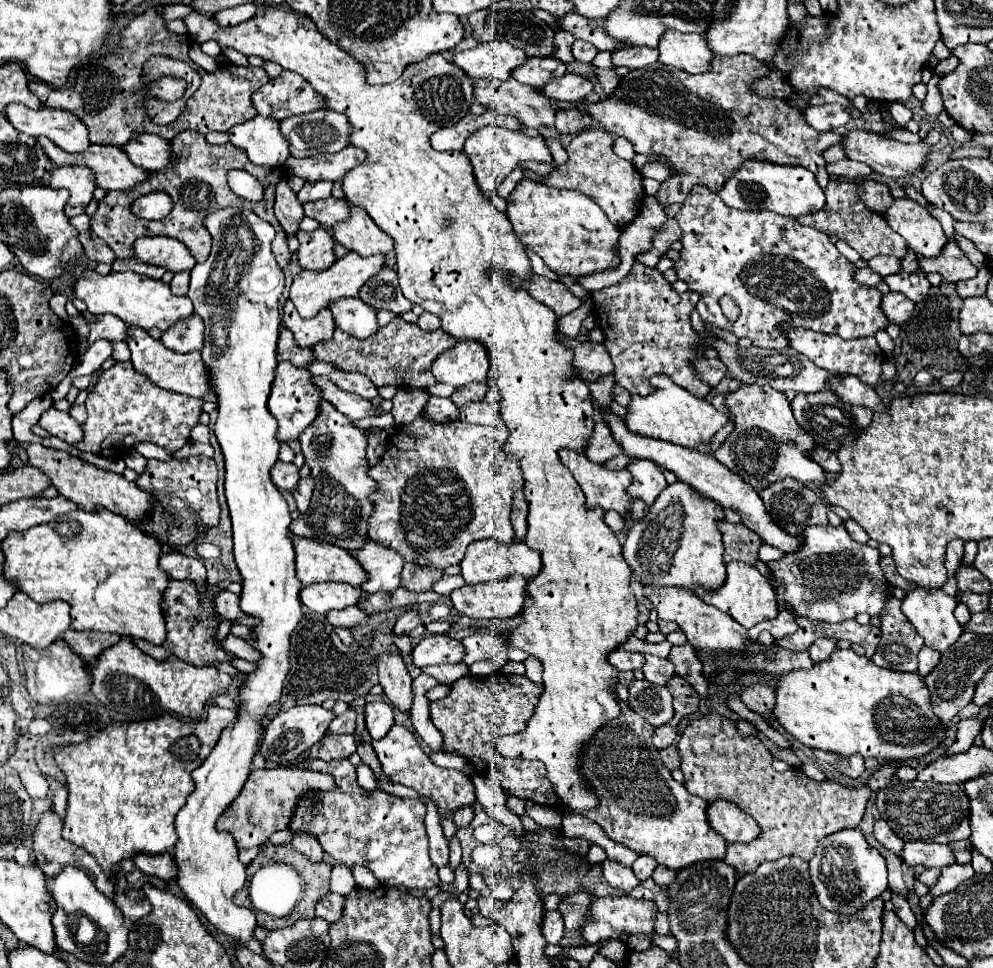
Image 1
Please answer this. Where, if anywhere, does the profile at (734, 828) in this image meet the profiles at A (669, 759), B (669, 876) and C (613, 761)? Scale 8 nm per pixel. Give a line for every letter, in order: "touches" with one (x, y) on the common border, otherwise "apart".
A: apart
B: apart
C: touches (713, 827)

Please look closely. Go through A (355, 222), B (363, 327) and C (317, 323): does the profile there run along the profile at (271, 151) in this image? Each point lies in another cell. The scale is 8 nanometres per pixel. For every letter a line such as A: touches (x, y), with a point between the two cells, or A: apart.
A: apart
B: apart
C: apart

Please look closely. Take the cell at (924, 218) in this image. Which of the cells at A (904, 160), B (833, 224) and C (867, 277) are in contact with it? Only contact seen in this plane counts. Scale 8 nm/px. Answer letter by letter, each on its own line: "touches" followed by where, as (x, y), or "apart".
A: apart
B: touches (895, 231)
C: apart

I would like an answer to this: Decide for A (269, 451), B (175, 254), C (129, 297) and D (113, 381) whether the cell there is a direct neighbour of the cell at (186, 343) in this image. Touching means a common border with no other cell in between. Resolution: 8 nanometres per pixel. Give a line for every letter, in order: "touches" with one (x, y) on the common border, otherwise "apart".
A: touches (204, 328)
B: apart
C: touches (177, 322)
D: apart

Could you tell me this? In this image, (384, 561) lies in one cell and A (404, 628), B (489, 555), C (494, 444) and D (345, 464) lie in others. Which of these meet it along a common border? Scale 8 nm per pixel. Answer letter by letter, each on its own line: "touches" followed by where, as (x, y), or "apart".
A: apart
B: apart
C: touches (390, 548)
D: touches (362, 546)

